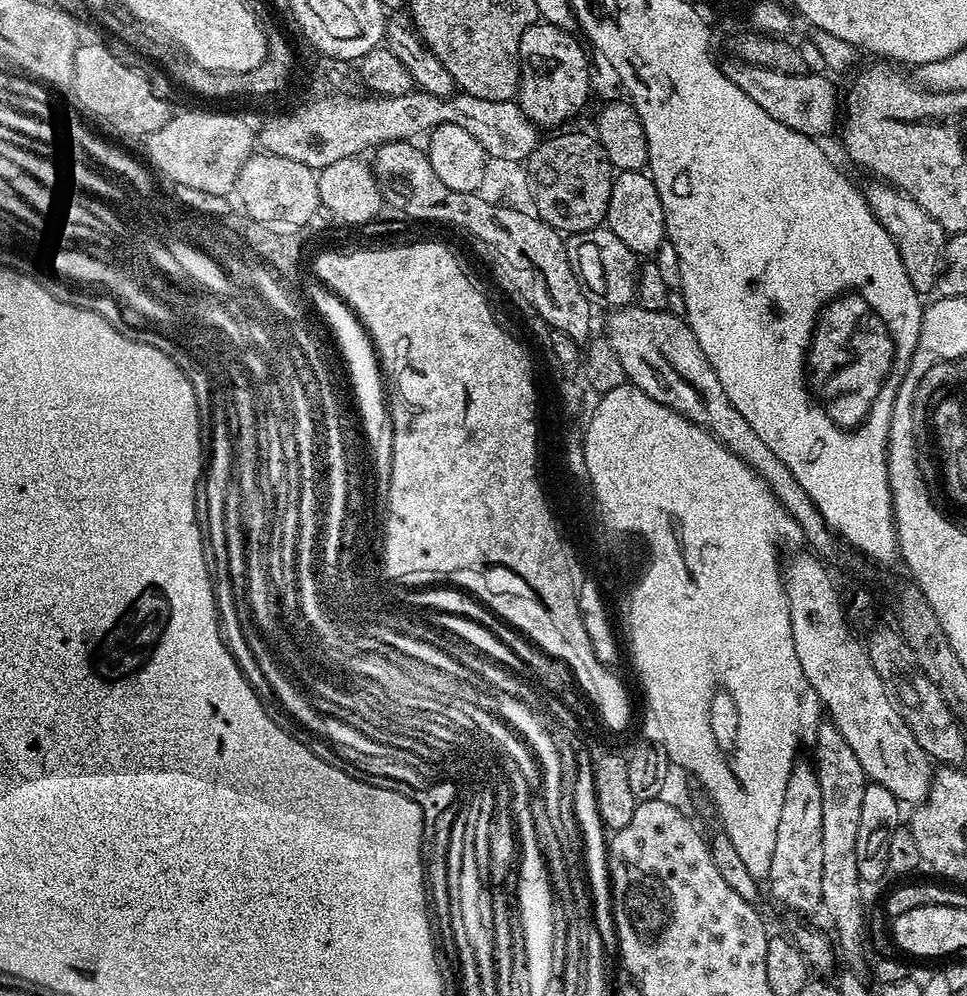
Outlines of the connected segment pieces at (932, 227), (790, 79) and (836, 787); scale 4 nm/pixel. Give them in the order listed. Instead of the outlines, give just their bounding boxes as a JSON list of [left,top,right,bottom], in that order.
[[866,182,946,294],[720,56,840,140],[814,720,868,962]]

